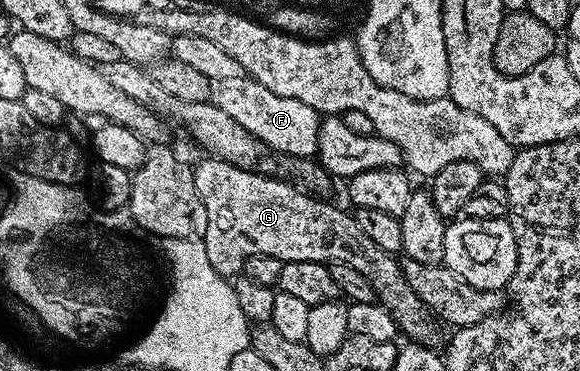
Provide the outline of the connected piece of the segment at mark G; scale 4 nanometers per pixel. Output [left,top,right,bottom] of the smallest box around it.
[194,158,440,346]

